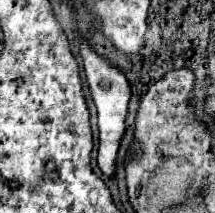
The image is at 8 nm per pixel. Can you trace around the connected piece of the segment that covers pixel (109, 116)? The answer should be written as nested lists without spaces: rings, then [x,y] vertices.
[[[80,40],[80,54],[84,58],[84,72],[88,78],[88,88],[92,94],[92,100],[98,108],[98,128],[100,128],[100,150],[98,150],[98,166],[106,176],[114,174],[114,164],[116,164],[116,154],[118,154],[118,146],[124,134],[124,120],[126,120],[126,112],[128,112],[128,100],[130,100],[130,86],[126,76],[110,66],[108,60],[104,60],[102,56],[98,56],[90,44],[86,40]]]

